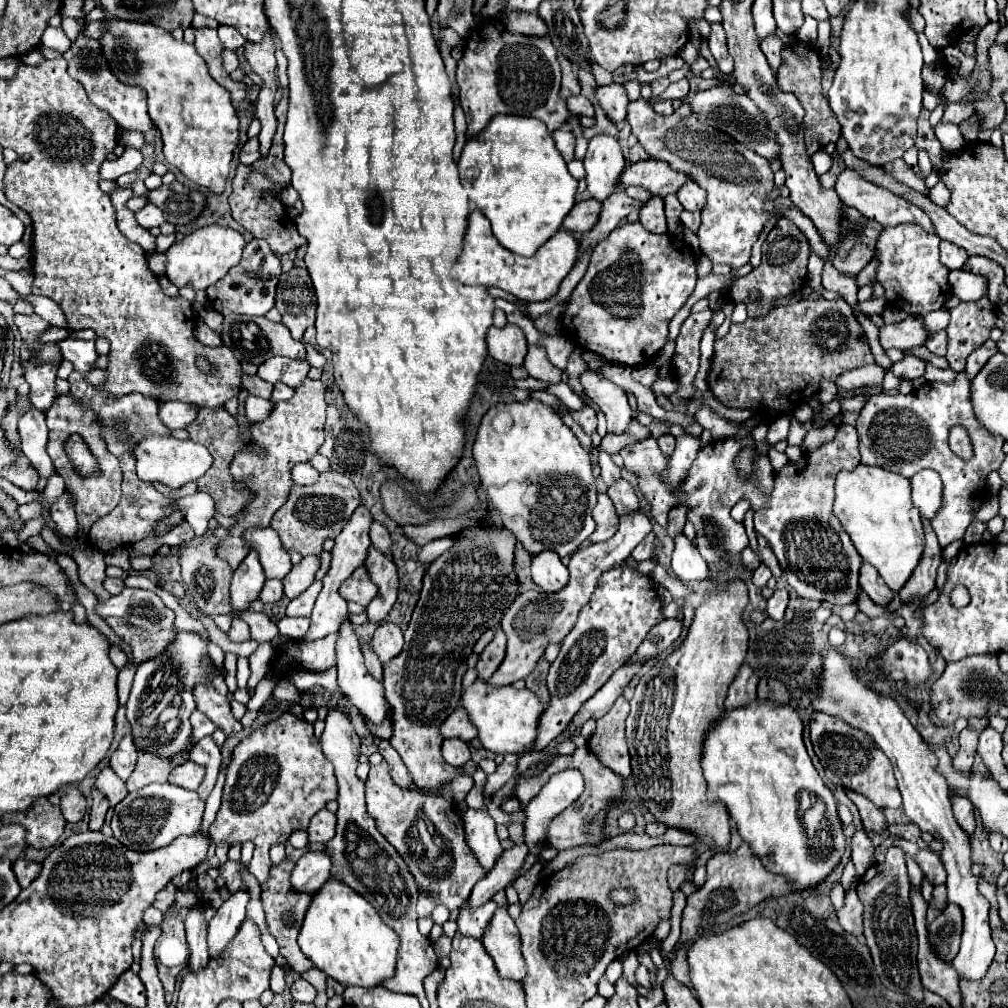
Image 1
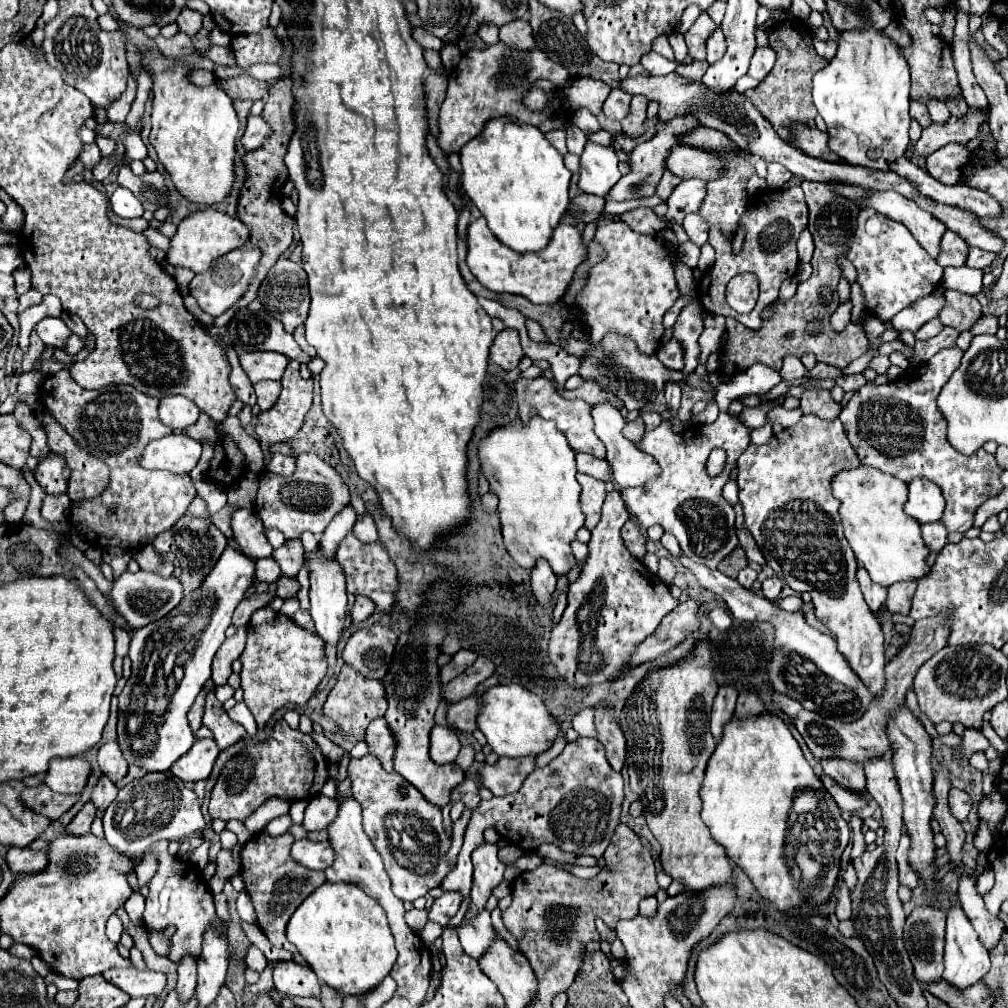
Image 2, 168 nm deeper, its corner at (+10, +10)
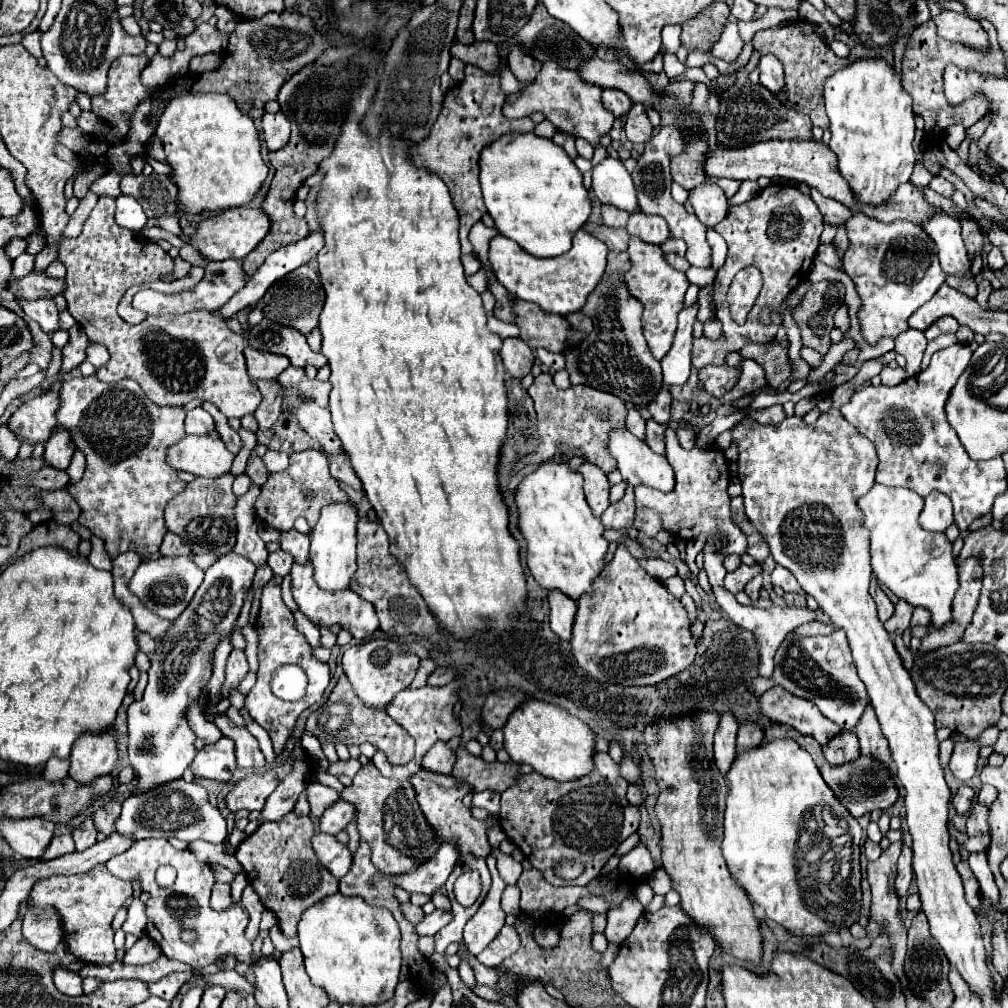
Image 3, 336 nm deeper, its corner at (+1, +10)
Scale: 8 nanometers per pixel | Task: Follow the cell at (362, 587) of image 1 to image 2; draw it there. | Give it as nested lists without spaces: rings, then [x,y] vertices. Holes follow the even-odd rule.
[[[348,533],[340,543],[338,543],[338,551],[336,557],[340,561],[340,565],[344,567],[346,573],[346,583],[348,583],[348,593],[352,595],[364,595],[368,599],[374,601],[376,605],[376,613],[392,613],[394,607],[394,595],[398,591],[398,569],[392,563],[386,547],[382,541],[374,541],[374,543],[364,543],[358,537],[354,537],[354,533]]]

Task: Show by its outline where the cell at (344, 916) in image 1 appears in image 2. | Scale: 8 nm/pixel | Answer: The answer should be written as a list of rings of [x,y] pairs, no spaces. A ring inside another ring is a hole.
[[[324,883],[294,911],[286,935],[318,979],[346,995],[364,995],[376,989],[396,961],[384,909],[356,885]]]

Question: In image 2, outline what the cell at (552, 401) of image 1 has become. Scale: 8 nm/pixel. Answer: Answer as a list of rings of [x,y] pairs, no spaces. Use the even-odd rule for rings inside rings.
[[[538,377],[538,379],[518,379],[514,383],[516,387],[516,397],[518,397],[518,407],[520,407],[520,419],[522,421],[528,421],[530,419],[530,411],[536,409],[536,413],[542,417],[542,419],[554,419],[558,423],[558,429],[566,435],[570,447],[574,451],[584,451],[584,453],[590,453],[598,459],[604,459],[604,445],[602,441],[596,437],[594,433],[594,427],[592,427],[592,405],[582,401],[582,399],[564,399],[562,395],[558,395],[558,391],[554,391],[552,383],[544,377]]]

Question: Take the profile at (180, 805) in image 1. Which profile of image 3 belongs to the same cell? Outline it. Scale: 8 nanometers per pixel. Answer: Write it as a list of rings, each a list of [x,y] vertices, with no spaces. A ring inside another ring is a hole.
[[[169,781],[165,789],[151,789],[149,793],[133,793],[123,801],[123,811],[115,823],[117,833],[125,833],[125,837],[133,837],[133,841],[141,839],[171,839],[177,837],[181,841],[203,839],[209,843],[223,843],[227,837],[227,823],[217,807],[213,807],[207,799],[205,787],[187,781]]]

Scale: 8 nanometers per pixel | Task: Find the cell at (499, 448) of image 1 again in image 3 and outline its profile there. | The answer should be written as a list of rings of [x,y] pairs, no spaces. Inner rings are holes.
[[[557,451],[553,459],[537,465],[535,471],[521,479],[515,491],[515,503],[519,511],[517,527],[527,541],[527,567],[545,591],[551,589],[547,593],[551,629],[561,639],[569,641],[577,611],[573,599],[589,593],[593,577],[603,569],[603,557],[607,553],[607,541],[603,539],[605,527],[601,519],[593,517],[583,497],[583,477],[569,467],[565,451]]]

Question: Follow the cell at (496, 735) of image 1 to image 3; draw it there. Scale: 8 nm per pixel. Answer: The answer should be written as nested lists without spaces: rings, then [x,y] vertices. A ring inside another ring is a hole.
[[[529,699],[521,709],[515,709],[509,715],[507,725],[503,727],[505,735],[505,751],[509,753],[511,761],[525,763],[537,769],[537,773],[561,781],[571,781],[583,777],[593,769],[593,731],[579,721],[577,717],[569,715],[565,709],[557,705],[549,705],[541,699]]]

